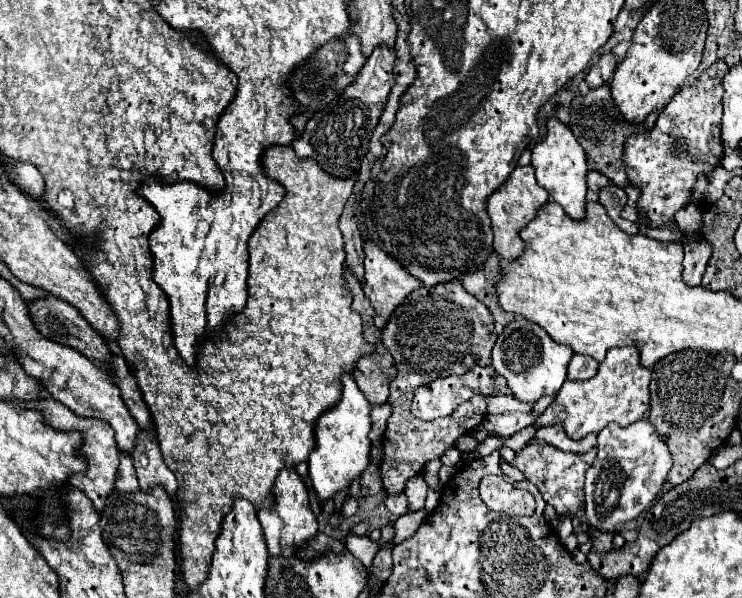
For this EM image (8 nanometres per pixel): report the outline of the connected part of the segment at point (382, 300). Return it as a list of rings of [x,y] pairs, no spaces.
[[[365,240],[363,244],[363,252],[365,252],[365,262],[363,262],[363,268],[365,268],[365,280],[363,280],[363,292],[365,296],[369,298],[373,310],[375,310],[375,316],[373,316],[373,322],[383,328],[389,320],[389,314],[415,290],[419,288],[419,280],[415,280],[415,276],[411,276],[399,262],[395,262],[395,258],[391,258],[387,252],[383,252],[381,248],[377,248],[371,240]]]

